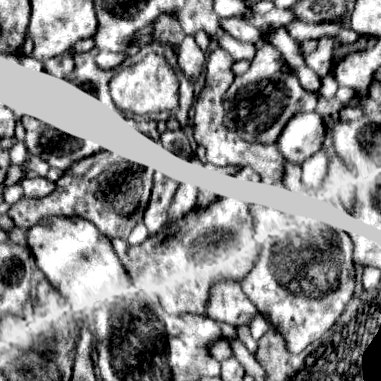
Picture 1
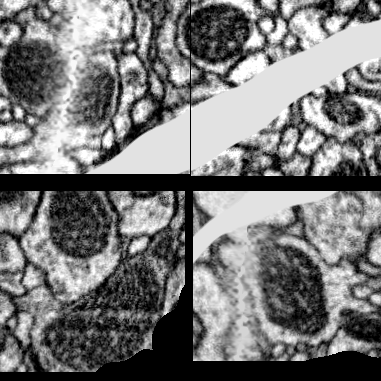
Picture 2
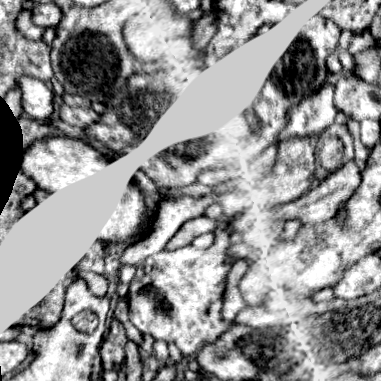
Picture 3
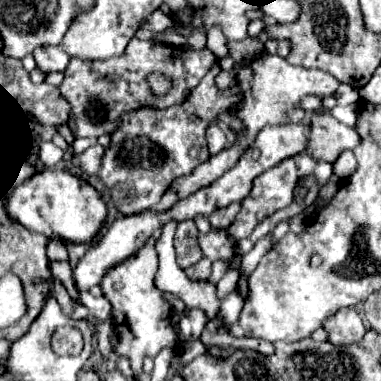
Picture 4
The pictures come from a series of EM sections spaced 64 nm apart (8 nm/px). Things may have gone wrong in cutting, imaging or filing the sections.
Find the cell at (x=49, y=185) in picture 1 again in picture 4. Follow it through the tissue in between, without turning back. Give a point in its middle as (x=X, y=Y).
(x=90, y=161)

